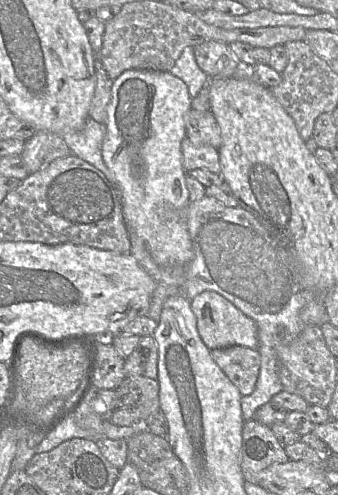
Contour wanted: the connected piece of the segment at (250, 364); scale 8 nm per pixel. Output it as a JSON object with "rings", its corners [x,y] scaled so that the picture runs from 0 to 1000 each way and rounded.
{"rings":[[[680,699],[627,705],[621,715],[716,800],[751,790],[772,737],[772,719],[760,705]]]}

